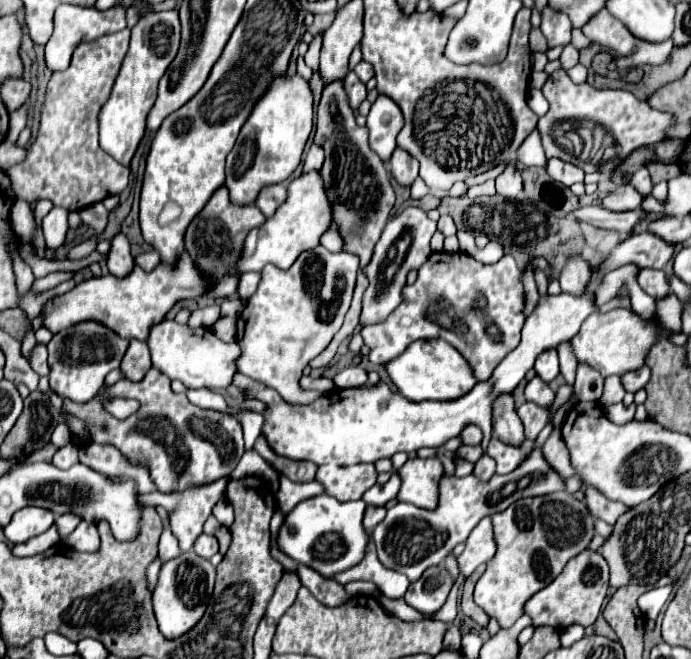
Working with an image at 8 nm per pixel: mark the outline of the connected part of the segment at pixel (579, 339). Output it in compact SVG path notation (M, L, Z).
M613 309L609 313L597 313L589 315L587 321L583 321L579 333L571 339L577 359L583 359L585 363L591 363L591 367L599 369L603 377L607 375L625 375L627 371L639 369L645 363L645 357L649 349L659 341L661 337L669 337L673 331L661 327L657 319L643 319L631 309Z

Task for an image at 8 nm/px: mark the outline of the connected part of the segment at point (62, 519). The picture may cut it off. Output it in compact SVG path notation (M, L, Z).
M59 515L57 519L55 519L55 525L57 525L57 533L59 533L59 539L61 539L61 543L65 543L67 541L67 537L71 535L71 531L79 525L79 517L77 515Z

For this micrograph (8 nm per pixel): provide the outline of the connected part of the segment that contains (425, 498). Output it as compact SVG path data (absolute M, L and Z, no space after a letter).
M415 457L407 459L403 467L397 469L397 475L401 479L401 487L397 493L397 501L413 503L417 507L435 507L437 499L437 481L439 475L443 475L443 465L435 457Z

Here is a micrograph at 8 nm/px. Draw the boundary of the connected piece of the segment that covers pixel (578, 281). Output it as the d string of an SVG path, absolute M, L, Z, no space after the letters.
M569 255L565 261L561 273L559 273L559 283L561 289L571 293L571 295L581 295L583 287L587 285L589 279L589 265L581 255Z

